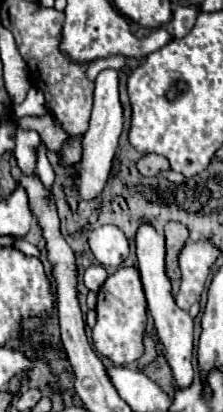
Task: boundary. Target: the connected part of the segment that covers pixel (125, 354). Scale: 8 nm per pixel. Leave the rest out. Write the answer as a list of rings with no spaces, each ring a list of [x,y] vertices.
[[[123,266],[111,274],[97,296],[97,324],[93,328],[93,346],[99,354],[107,356],[115,366],[135,362],[143,354],[143,336],[147,330],[147,302],[139,270]]]

